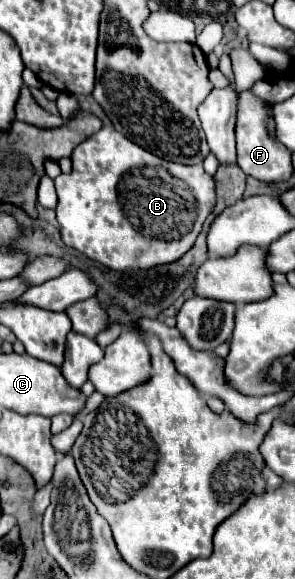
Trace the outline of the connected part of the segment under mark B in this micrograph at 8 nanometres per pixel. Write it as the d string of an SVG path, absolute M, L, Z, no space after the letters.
M102 126L96 134L92 134L92 138L86 138L84 142L80 142L80 146L76 146L72 150L72 172L70 174L60 174L54 184L56 184L56 192L58 192L58 206L56 206L56 214L58 214L58 222L60 222L60 236L62 242L82 254L86 254L90 260L104 264L110 270L150 270L152 266L164 266L168 262L176 262L176 258L182 258L186 254L188 248L192 248L192 242L198 238L204 220L212 214L214 204L216 204L216 194L214 194L214 178L210 174L206 174L206 170L202 166L182 166L182 164L174 164L174 162L166 162L150 152L146 152L144 148L140 148L138 144L130 142L126 136L122 136L120 132L116 132L112 126Z

